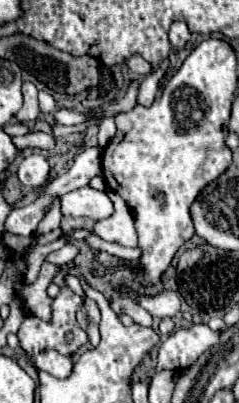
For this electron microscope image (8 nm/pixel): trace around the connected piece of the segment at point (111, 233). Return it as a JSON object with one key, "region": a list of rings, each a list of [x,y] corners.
{"region":[[[107,190],[107,196],[113,200],[115,212],[113,212],[113,216],[109,216],[105,220],[95,222],[95,234],[107,242],[117,242],[121,246],[135,248],[137,246],[137,232],[135,232],[133,218],[131,218],[131,212],[129,212],[125,200],[113,190]]]}

